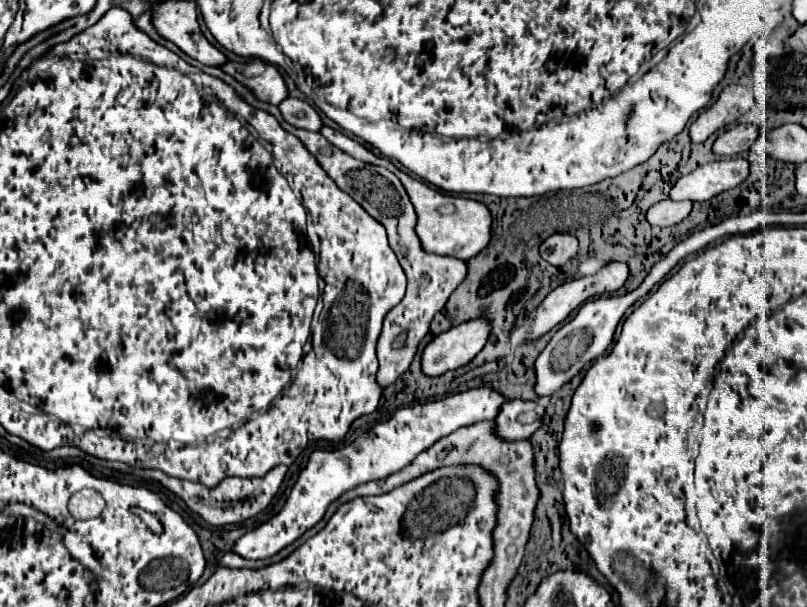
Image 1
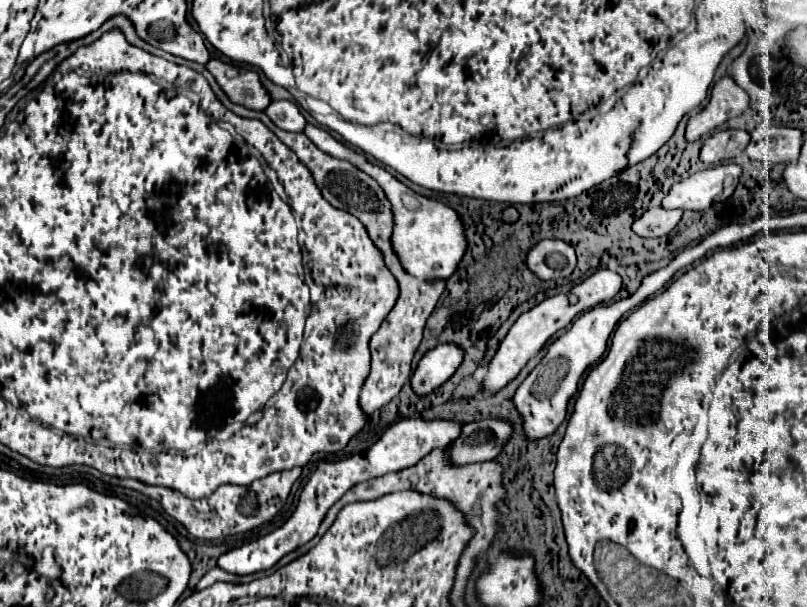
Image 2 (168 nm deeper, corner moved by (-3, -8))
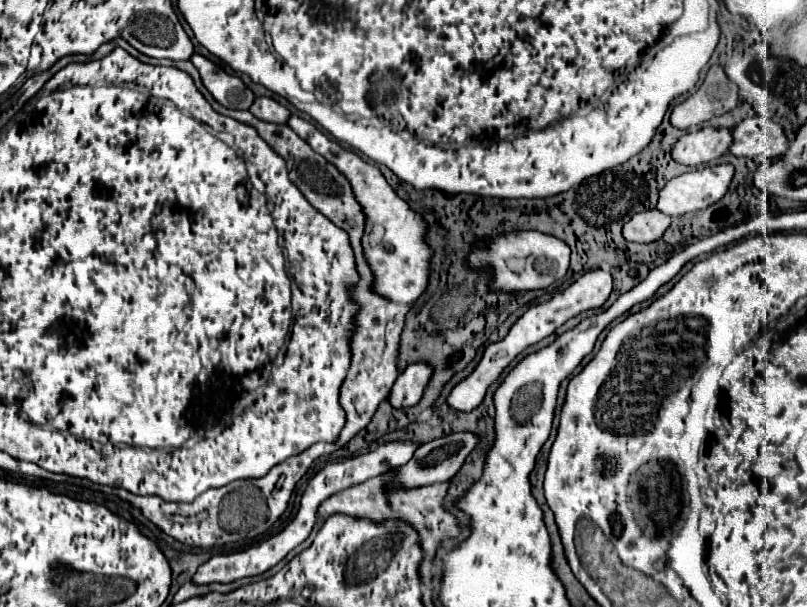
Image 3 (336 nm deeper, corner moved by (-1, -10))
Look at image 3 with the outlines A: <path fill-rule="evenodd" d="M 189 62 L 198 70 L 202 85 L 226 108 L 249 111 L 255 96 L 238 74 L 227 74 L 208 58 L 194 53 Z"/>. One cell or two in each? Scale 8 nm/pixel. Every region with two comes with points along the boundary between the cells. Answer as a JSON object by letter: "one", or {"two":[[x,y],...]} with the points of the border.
{"A":"one"}

